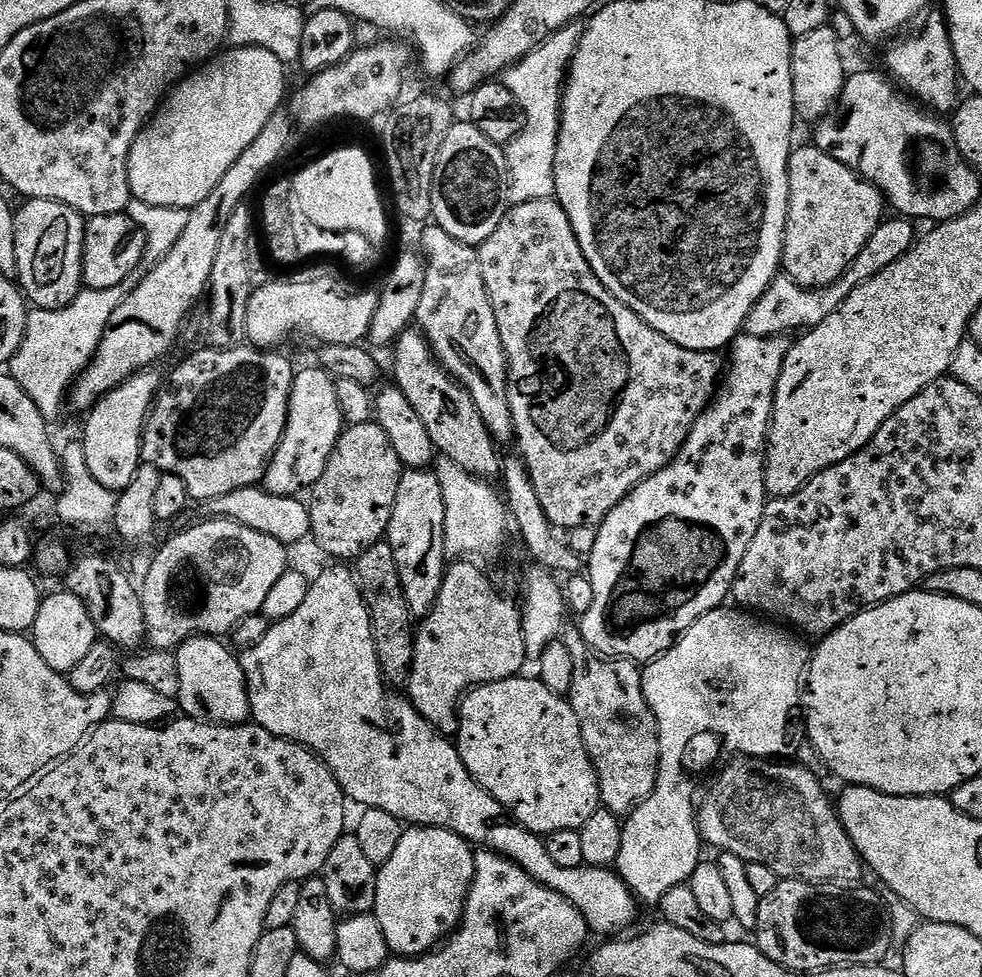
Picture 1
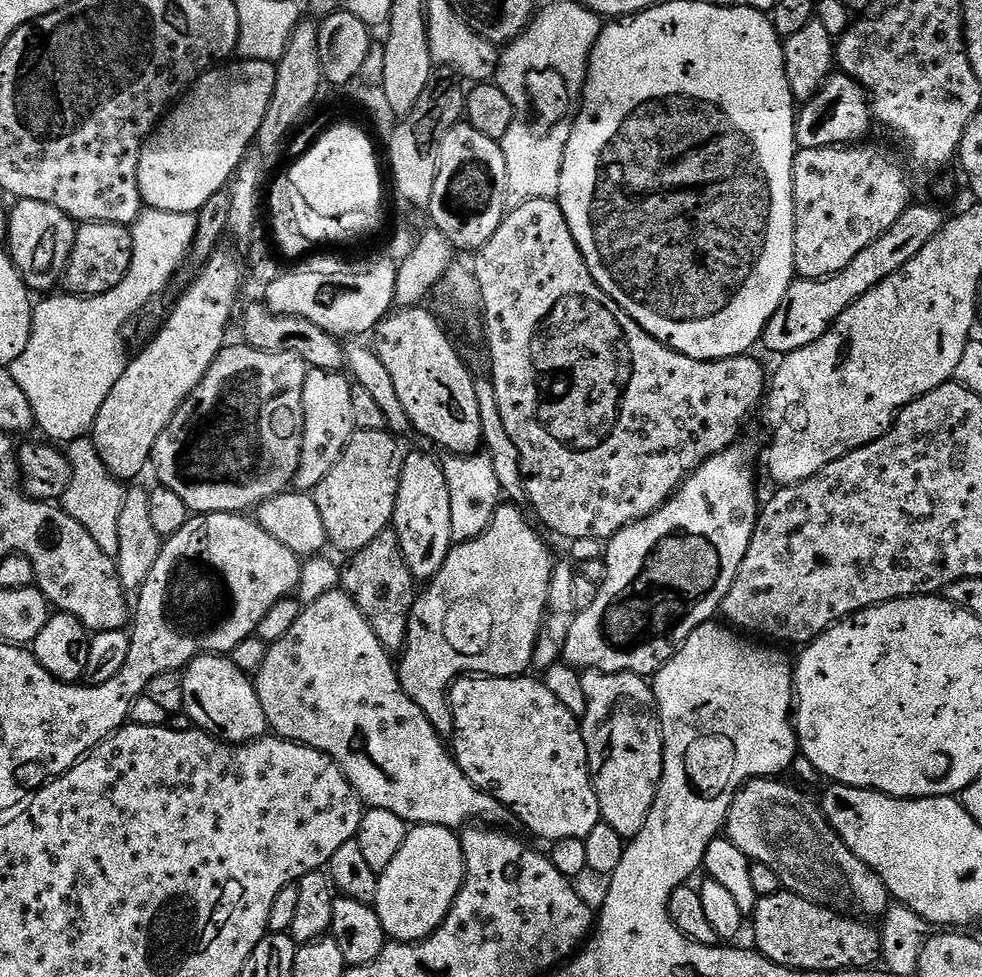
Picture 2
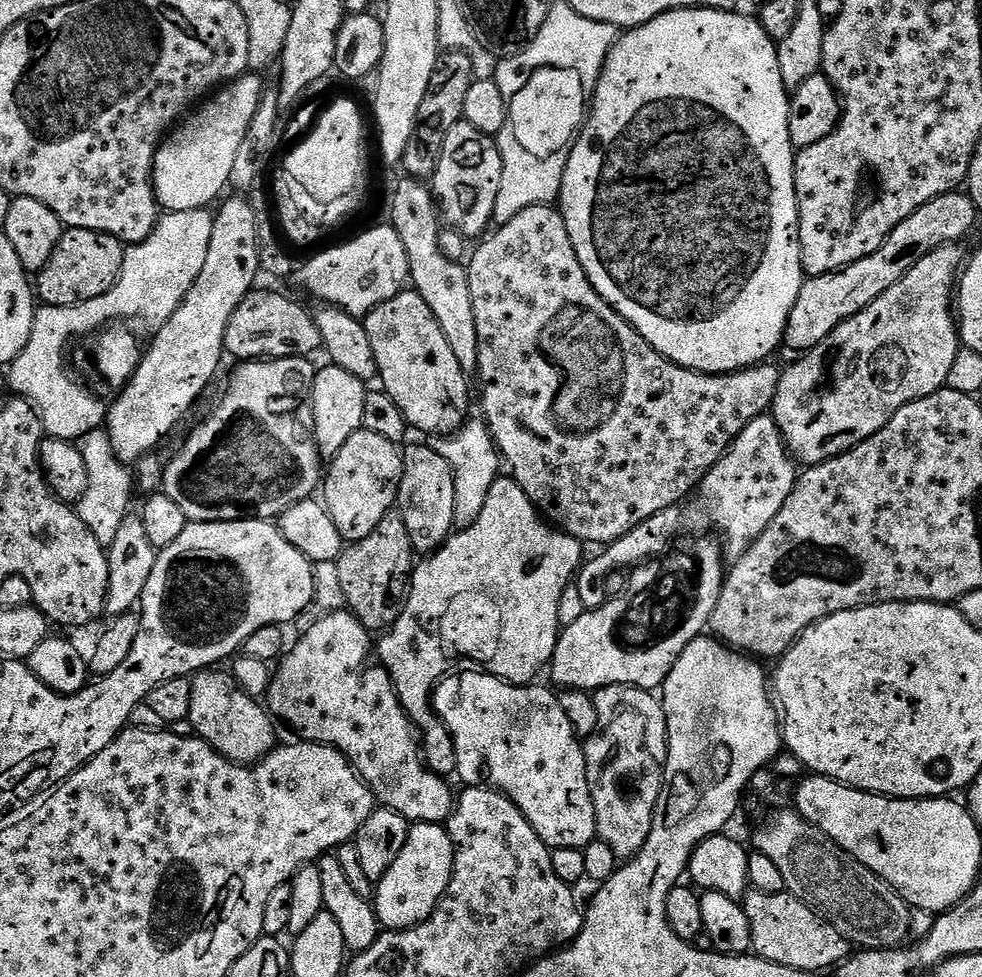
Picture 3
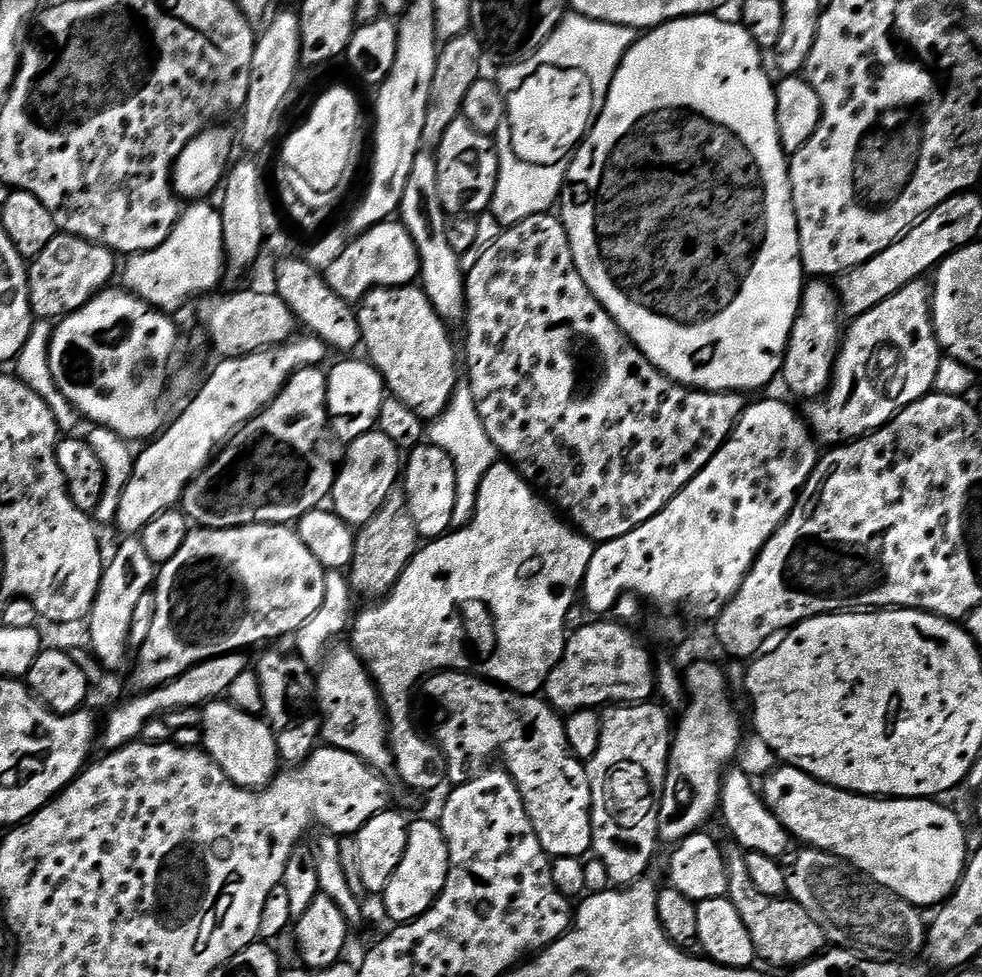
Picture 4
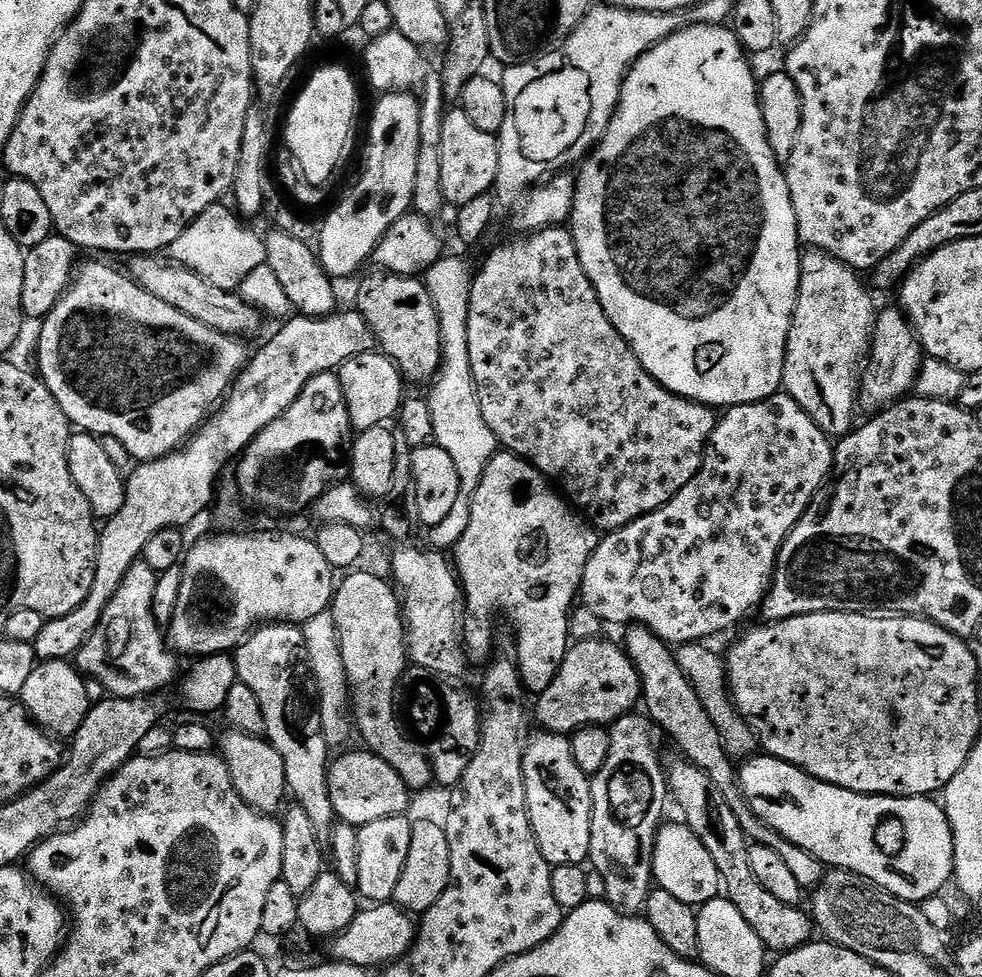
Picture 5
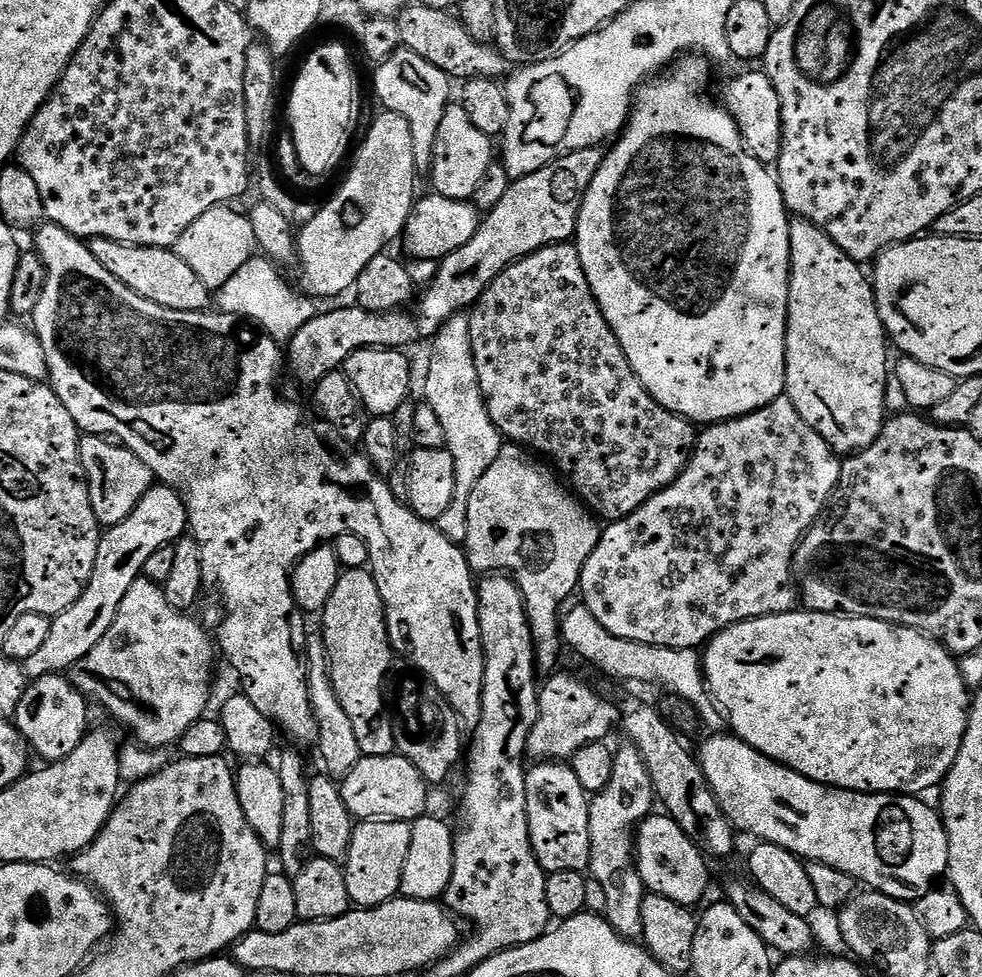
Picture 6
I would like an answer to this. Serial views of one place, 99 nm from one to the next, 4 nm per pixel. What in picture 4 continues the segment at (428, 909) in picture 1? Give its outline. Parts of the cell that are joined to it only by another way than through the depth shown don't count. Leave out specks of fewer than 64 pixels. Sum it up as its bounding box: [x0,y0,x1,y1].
[382,819,448,924]

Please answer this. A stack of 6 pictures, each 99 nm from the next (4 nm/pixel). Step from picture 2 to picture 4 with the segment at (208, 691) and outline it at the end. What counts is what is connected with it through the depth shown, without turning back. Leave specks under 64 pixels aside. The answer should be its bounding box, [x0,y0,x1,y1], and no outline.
[200,698,282,790]

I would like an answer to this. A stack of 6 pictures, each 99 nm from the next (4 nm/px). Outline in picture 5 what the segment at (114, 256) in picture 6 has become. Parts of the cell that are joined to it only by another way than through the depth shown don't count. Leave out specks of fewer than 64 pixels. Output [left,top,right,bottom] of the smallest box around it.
[127,254,262,338]

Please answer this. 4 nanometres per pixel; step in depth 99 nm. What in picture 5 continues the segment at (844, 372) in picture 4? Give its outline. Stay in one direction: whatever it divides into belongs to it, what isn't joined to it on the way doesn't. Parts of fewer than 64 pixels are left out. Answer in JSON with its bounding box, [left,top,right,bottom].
[862,306,921,410]

